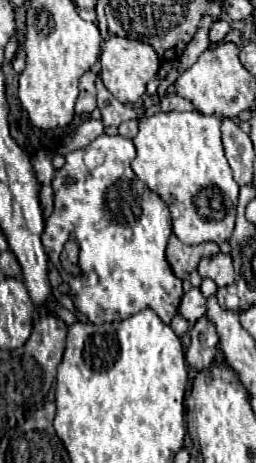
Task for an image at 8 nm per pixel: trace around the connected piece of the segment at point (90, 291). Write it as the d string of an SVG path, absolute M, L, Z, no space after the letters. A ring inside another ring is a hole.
M116 134L98 136L92 144L88 144L82 150L66 154L66 164L56 170L52 188L54 188L54 212L46 220L46 230L42 234L42 244L50 256L50 262L58 268L62 278L70 286L70 298L74 300L76 308L88 316L92 324L106 324L114 320L124 320L134 314L138 314L144 308L154 310L164 324L170 324L170 320L176 316L180 298L182 298L182 280L174 276L170 270L170 264L166 262L166 242L172 234L172 222L170 222L170 210L154 194L138 176L132 172L130 162L134 160L136 150L132 140ZM72 240L80 246L80 268L84 276L74 278L66 274L60 266L60 252L62 246Z

